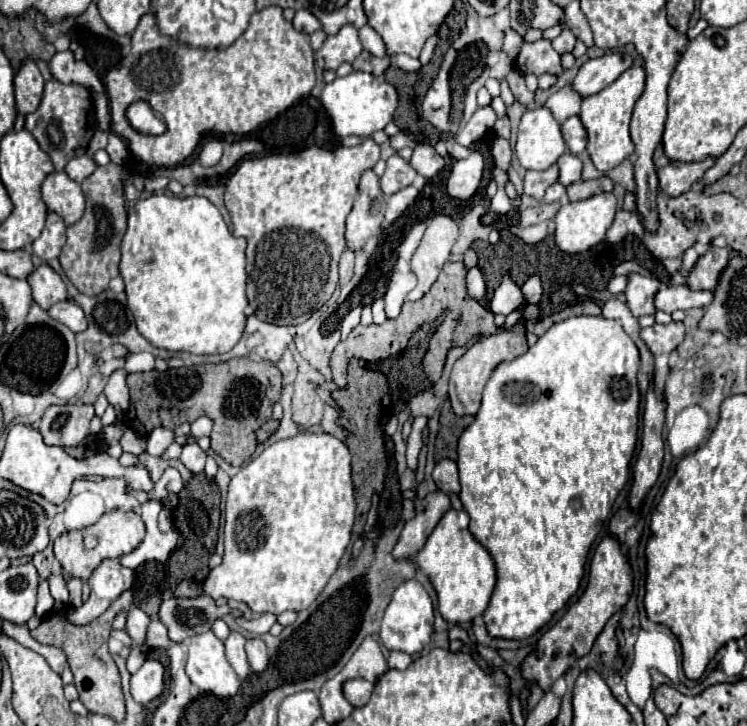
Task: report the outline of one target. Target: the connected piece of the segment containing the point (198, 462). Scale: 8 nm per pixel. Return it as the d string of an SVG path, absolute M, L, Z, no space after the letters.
M187 443L183 447L183 453L181 453L181 463L191 471L191 473L203 473L203 467L205 467L205 457L207 453L197 445L197 443Z

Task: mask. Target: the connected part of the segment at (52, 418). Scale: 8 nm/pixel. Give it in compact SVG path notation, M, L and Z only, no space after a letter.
M53 405L45 411L39 433L47 445L75 447L89 435L93 405Z

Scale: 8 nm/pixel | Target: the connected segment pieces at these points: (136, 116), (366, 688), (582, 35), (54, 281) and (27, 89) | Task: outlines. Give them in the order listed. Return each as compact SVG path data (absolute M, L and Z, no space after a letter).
M137 101L129 107L129 121L137 131L143 131L149 135L161 135L165 131L165 123L155 117L153 109L145 105L145 101Z
M349 679L349 681L345 681L345 687L343 687L347 701L354 708L365 705L371 697L371 691L373 691L373 683L367 683L365 679Z
M571 1L567 5L567 27L573 31L573 35L577 39L581 39L587 47L593 45L593 33L591 33L591 27L587 23L587 17L583 15L581 7L579 7L579 1Z
M41 265L37 267L31 275L29 275L29 285L33 289L33 299L41 309L49 309L59 301L69 299L67 295L67 287L63 283L63 279L49 267L49 265Z
M25 61L21 73L15 75L15 103L21 115L33 113L43 97L43 77L33 61Z

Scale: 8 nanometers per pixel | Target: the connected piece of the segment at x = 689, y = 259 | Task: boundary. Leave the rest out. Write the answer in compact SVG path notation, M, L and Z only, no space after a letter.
M691 247L691 249L683 255L683 267L681 267L681 275L683 275L683 277L693 269L693 265L697 263L697 259L699 259L699 255L697 255L695 247Z

